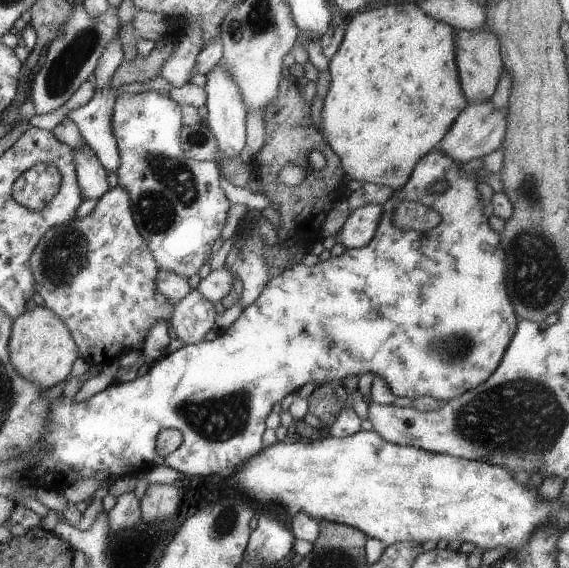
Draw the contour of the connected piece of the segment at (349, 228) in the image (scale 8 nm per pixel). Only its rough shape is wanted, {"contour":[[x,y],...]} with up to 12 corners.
{"contour":[[382,205],[350,210],[338,231],[346,249],[366,246]]}

